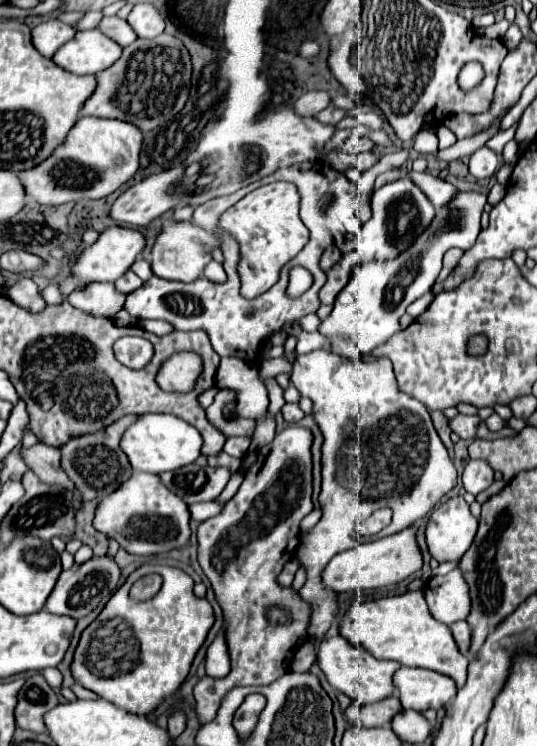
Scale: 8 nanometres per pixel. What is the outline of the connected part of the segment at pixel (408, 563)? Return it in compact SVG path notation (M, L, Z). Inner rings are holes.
M410 527L402 533L390 535L386 539L362 543L350 551L334 555L322 571L322 581L324 581L324 587L334 593L358 591L358 589L378 589L378 587L394 585L394 583L406 579L414 571L420 571L420 567L422 567L422 553L416 547L414 529Z

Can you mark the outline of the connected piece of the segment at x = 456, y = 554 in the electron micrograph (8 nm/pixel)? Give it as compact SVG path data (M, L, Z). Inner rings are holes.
M458 495L440 503L430 515L424 529L426 545L436 561L460 561L462 553L474 541L478 519L470 513L468 503Z

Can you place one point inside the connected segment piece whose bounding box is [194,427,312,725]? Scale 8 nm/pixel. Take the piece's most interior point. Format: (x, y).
(241, 550)

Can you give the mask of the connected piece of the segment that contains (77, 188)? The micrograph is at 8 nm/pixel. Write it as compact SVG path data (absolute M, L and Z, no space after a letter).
M80 117L66 139L42 163L18 173L28 197L40 205L62 205L82 199L102 199L138 171L142 133L138 127L118 119Z

